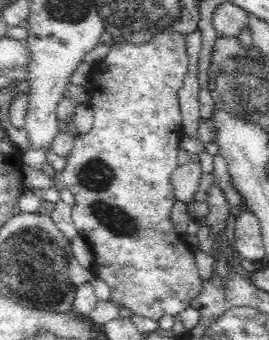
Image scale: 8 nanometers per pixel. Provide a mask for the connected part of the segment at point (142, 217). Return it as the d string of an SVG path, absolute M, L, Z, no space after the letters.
M169 31L158 33L155 37L140 46L125 42L117 42L111 45L105 59L93 64L85 87L89 95L88 104L94 114L93 127L89 133L76 136L74 147L66 158L65 167L62 170L62 181L75 199L74 206L72 206L72 220L77 230L92 249L93 261L89 270L93 275L99 277L99 279L103 279L110 287L111 302L116 303L118 306L127 307L132 313L137 313L137 315L153 319L156 322L163 315L178 315L182 309L189 306L189 301L197 297L199 291L201 291L202 279L197 275L195 257L189 251L189 246L186 245L185 241L179 243L181 235L177 235L169 219L171 205L176 200L170 177L171 173L178 167L176 158L180 149L180 140L184 137L182 116L180 115L179 90L183 89L183 85L185 85L184 81L188 74L190 55L187 49L187 39L189 38L193 38L193 36Z

